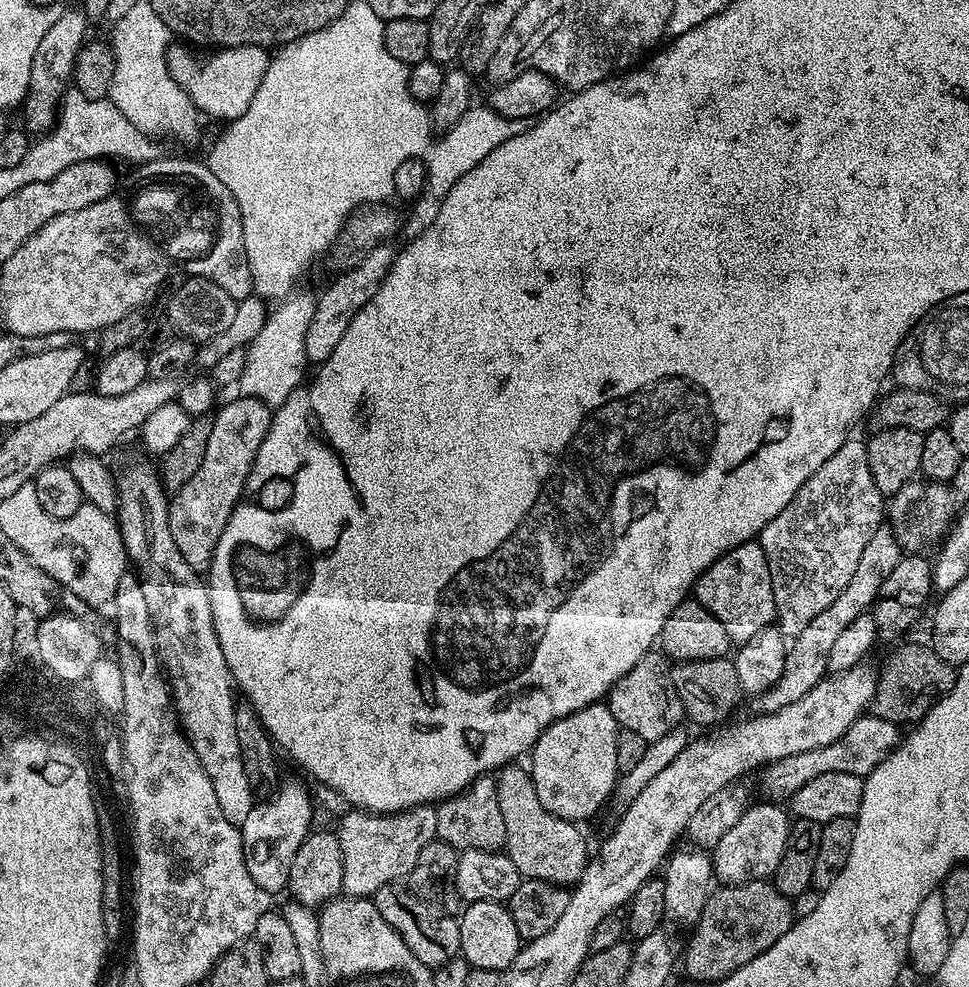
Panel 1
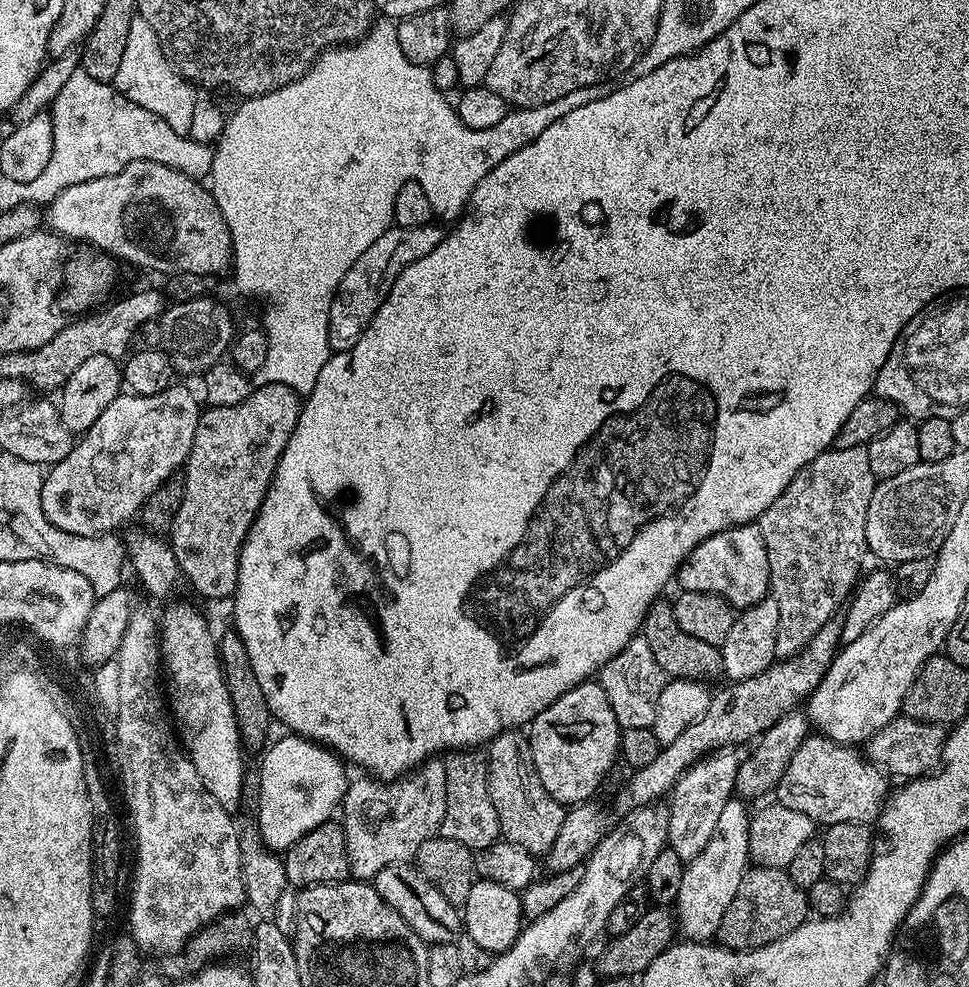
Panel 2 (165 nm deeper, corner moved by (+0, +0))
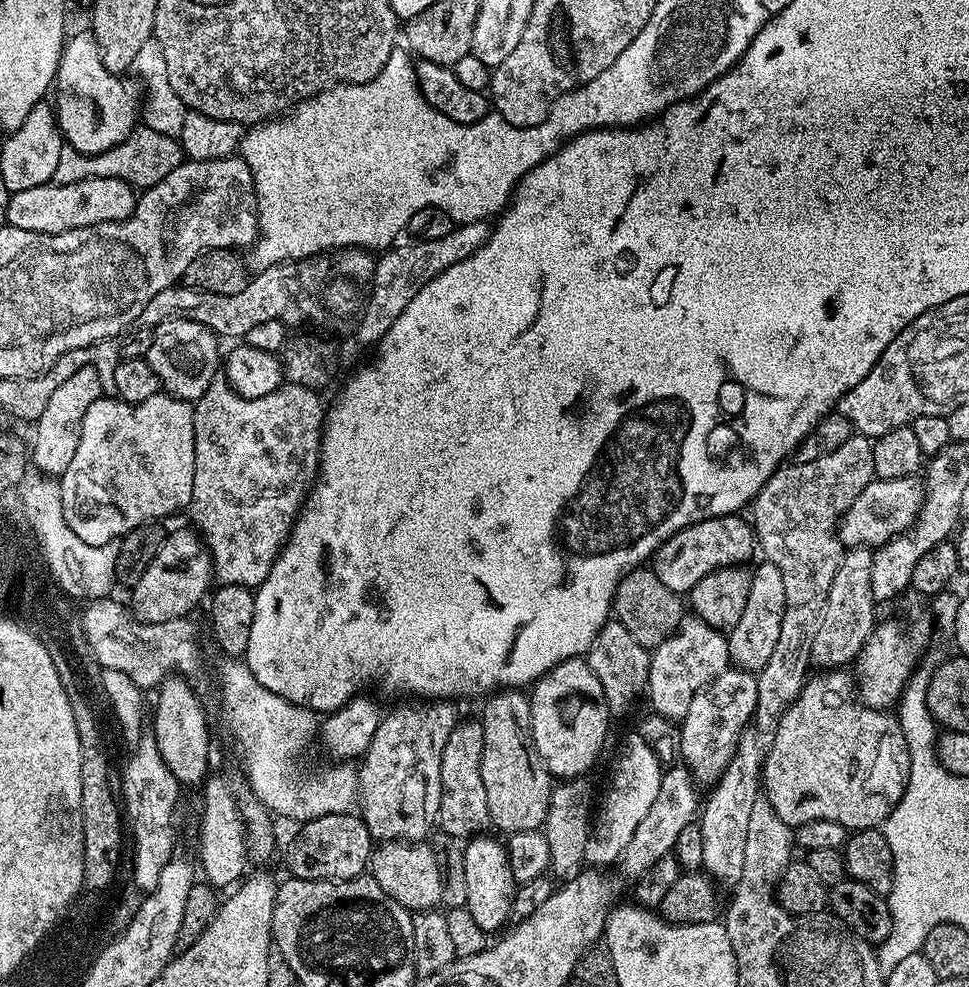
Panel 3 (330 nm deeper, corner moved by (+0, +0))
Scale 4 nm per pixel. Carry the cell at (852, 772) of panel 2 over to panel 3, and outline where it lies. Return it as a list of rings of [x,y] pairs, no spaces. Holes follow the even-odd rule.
[[[824,670],[816,674],[820,676],[809,675],[804,681],[804,689],[786,714],[782,714],[778,730],[771,744],[767,745],[762,763],[762,796],[770,802],[774,814],[783,824],[794,826],[794,810],[800,814],[800,798],[828,796],[826,822],[838,822],[847,830],[880,828],[902,798],[910,774],[910,750],[900,721],[891,711],[867,708],[860,703],[854,695],[853,677],[846,673],[844,670]],[[854,772],[864,778],[864,786],[850,780],[850,774]],[[850,798],[864,800],[866,804],[848,806]]]

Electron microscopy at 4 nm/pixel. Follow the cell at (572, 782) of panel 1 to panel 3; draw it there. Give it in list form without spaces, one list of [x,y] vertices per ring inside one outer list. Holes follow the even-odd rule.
[[[587,659],[563,660],[531,685],[530,699],[532,737],[545,768],[561,781],[587,777],[604,748],[610,719],[598,674],[590,670]]]

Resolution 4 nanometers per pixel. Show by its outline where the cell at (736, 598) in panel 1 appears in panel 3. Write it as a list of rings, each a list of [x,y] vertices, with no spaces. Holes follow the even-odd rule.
[[[743,515],[715,516],[709,520],[699,520],[676,532],[661,546],[651,561],[650,567],[663,584],[670,590],[687,594],[706,574],[719,568],[743,565],[752,556],[752,548],[757,547],[756,533]]]

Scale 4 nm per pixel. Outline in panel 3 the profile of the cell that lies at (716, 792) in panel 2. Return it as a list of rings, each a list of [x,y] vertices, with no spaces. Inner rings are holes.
[[[735,666],[718,674],[718,678],[708,683],[694,702],[690,702],[690,710],[686,710],[686,718],[679,725],[680,754],[683,767],[692,773],[697,785],[711,786],[719,780],[734,754],[741,732],[749,727],[756,715],[757,702],[756,676]]]

